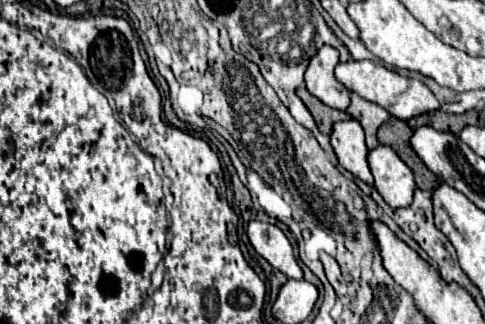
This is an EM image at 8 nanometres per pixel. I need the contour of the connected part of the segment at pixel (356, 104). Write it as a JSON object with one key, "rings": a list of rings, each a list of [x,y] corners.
{"rings":[[[357,93],[351,95],[351,105],[349,105],[347,113],[361,123],[361,127],[363,127],[363,131],[367,135],[367,147],[375,149],[379,145],[379,141],[377,141],[377,129],[385,121],[389,121],[391,115],[385,109],[381,109],[379,105],[373,105],[371,101],[365,101]]]}

